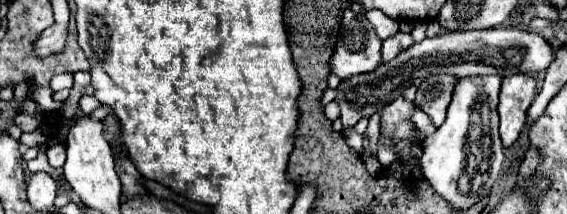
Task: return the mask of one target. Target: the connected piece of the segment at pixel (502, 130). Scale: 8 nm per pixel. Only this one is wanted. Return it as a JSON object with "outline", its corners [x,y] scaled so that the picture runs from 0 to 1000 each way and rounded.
{"outline":[[[905,346],[887,364],[884,393],[884,570],[880,570],[880,626],[891,692],[905,682],[926,589],[929,561],[929,505],[944,467],[947,402],[944,374],[929,346]]]}

